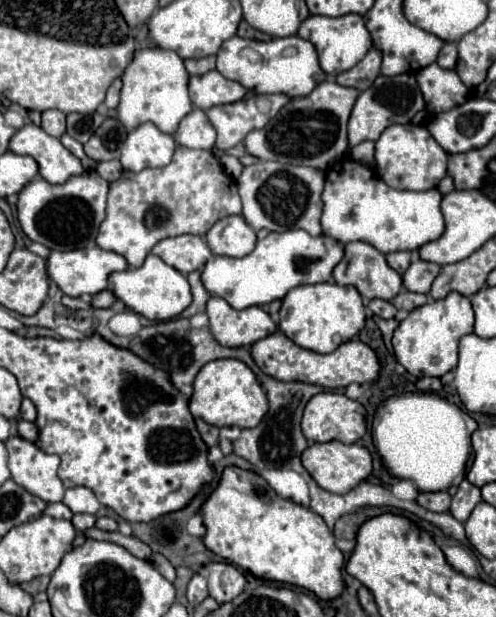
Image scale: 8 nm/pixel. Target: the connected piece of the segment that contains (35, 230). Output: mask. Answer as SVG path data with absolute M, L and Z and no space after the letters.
M96 171L72 175L62 185L52 185L44 179L34 179L18 193L16 203L18 221L22 225L22 231L32 241L48 245L48 249L70 251L94 247L98 227L104 219L106 195L108 195L108 181L104 181Z

